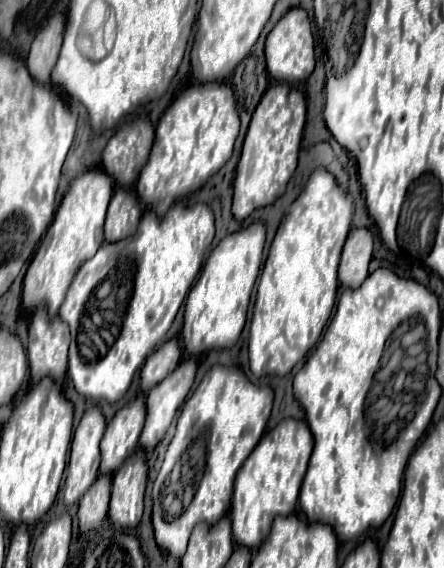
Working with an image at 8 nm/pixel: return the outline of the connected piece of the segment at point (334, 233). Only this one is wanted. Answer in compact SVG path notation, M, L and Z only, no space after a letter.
M317 168L309 176L297 200L289 206L287 214L283 216L277 234L271 242L263 272L259 276L257 300L253 306L251 334L249 334L249 362L251 362L251 372L255 376L289 374L291 368L299 360L303 360L305 354L321 338L321 332L329 322L337 294L337 266L339 266L341 248L351 228L351 216L353 216L353 202L349 194L339 188L331 172L327 172L325 168Z

